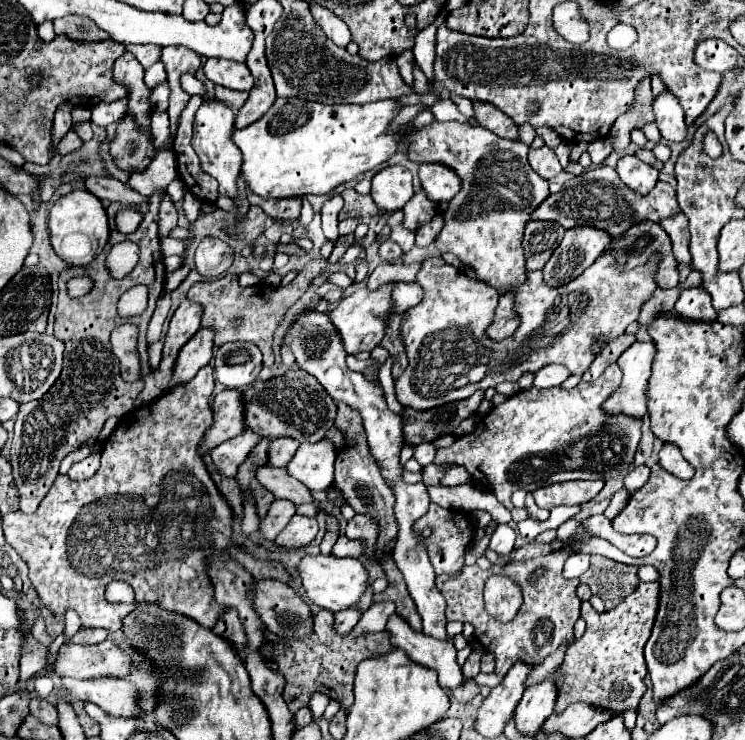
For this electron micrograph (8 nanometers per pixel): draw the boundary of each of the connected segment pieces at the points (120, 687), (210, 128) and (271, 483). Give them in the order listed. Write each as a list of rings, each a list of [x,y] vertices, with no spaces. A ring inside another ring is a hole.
[[[62,677],[62,689],[72,699],[90,701],[114,717],[134,717],[138,691],[124,679],[74,679]]]
[[[206,101],[198,109],[194,117],[194,135],[192,135],[192,147],[200,157],[202,169],[212,175],[218,181],[218,193],[226,197],[236,197],[238,195],[238,175],[242,167],[242,151],[238,151],[236,143],[232,141],[232,131],[234,131],[234,113],[230,107],[216,103],[216,101]]]
[[[262,467],[258,469],[258,481],[274,493],[276,499],[288,499],[292,501],[294,505],[300,505],[300,503],[312,503],[320,509],[320,503],[314,499],[314,495],[308,491],[308,487],[304,487],[298,479],[294,479],[286,467]]]

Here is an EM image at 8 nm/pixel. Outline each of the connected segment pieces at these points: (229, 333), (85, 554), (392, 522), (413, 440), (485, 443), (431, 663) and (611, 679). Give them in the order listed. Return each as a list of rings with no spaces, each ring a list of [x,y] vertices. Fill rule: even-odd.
[[[316,259],[312,263],[308,263],[304,267],[304,271],[288,285],[284,287],[270,287],[266,283],[258,283],[254,287],[242,287],[238,283],[236,273],[226,273],[214,281],[198,281],[190,287],[188,291],[188,301],[200,303],[204,307],[204,315],[202,315],[202,327],[214,327],[216,335],[214,345],[220,347],[222,344],[231,341],[254,341],[263,355],[263,366],[270,366],[274,361],[274,353],[272,353],[272,335],[274,329],[278,327],[278,323],[282,321],[282,315],[288,311],[288,307],[302,297],[304,289],[308,287],[308,283],[312,281],[312,277],[316,277],[318,273],[322,273],[326,269],[326,261],[324,259]],[[240,317],[242,325],[236,329],[232,327],[232,319]]]
[[[206,365],[188,383],[180,383],[156,401],[138,407],[130,415],[124,415],[116,431],[102,445],[102,465],[90,479],[72,481],[68,475],[58,475],[48,495],[32,515],[16,511],[2,517],[6,541],[28,563],[32,585],[52,615],[64,615],[66,609],[74,609],[78,611],[84,627],[102,627],[110,633],[120,631],[122,617],[130,613],[132,607],[124,603],[110,603],[104,595],[106,585],[112,579],[118,579],[134,589],[138,601],[162,601],[162,607],[168,611],[184,613],[202,627],[210,629],[216,623],[220,611],[226,609],[214,601],[214,585],[208,575],[210,559],[220,553],[228,553],[234,561],[246,567],[256,581],[292,581],[292,575],[280,561],[258,559],[232,541],[232,523],[236,517],[234,509],[218,491],[200,455],[202,439],[212,425],[212,391],[214,369]],[[160,537],[162,559],[156,557],[156,545]],[[162,575],[170,577],[170,585],[160,585]],[[192,581],[200,583],[198,589],[190,587]]]
[[[344,403],[338,405],[338,415],[336,415],[336,427],[344,431],[348,443],[346,447],[342,447],[338,451],[338,463],[336,463],[336,487],[342,489],[344,497],[348,499],[348,503],[354,507],[356,513],[370,513],[370,515],[378,515],[380,519],[380,535],[378,541],[390,541],[396,537],[398,533],[398,523],[394,517],[394,495],[390,491],[390,487],[386,485],[386,481],[382,481],[380,469],[370,453],[370,447],[366,443],[366,435],[364,435],[364,427],[362,427],[362,419],[356,411],[350,411],[350,407],[346,407]]]
[[[476,391],[468,399],[454,401],[448,405],[440,405],[428,411],[416,411],[412,407],[404,407],[404,437],[410,447],[418,447],[420,443],[430,443],[430,439],[438,439],[458,427],[464,419],[478,415],[478,407],[484,399],[484,391]]]
[[[612,363],[600,379],[578,383],[574,389],[528,389],[492,407],[480,425],[454,445],[440,449],[434,463],[464,465],[472,479],[490,489],[510,509],[515,522],[527,519],[523,509],[513,509],[510,495],[516,489],[536,491],[538,487],[572,479],[614,479],[624,477],[634,463],[642,437],[640,417],[606,415],[602,403],[620,387],[622,371]]]
[[[396,613],[390,617],[386,629],[392,635],[392,643],[404,649],[414,663],[430,667],[438,673],[438,681],[444,687],[444,691],[454,691],[468,683],[468,679],[462,673],[462,667],[456,661],[456,649],[450,639],[440,641],[424,633],[416,633]]]
[[[640,583],[638,589],[624,599],[624,603],[606,613],[595,611],[588,601],[581,603],[580,614],[586,622],[586,631],[566,651],[556,711],[562,711],[566,705],[576,702],[612,711],[612,715],[622,715],[628,707],[630,709],[638,707],[642,691],[646,691],[644,677],[648,673],[644,661],[644,645],[650,637],[658,605],[660,605],[660,583]]]

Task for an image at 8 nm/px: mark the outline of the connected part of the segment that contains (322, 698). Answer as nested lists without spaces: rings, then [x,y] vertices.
[[[314,693],[312,699],[310,699],[310,709],[312,709],[312,713],[314,713],[316,717],[322,717],[328,703],[330,703],[330,697],[328,697],[328,695],[324,695],[324,693]]]

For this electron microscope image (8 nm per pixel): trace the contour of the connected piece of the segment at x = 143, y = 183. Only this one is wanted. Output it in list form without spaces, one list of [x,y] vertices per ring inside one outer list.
[[[158,151],[154,163],[148,165],[144,171],[134,171],[130,175],[128,185],[134,187],[138,193],[150,197],[158,189],[166,189],[176,179],[176,163],[174,151]]]

